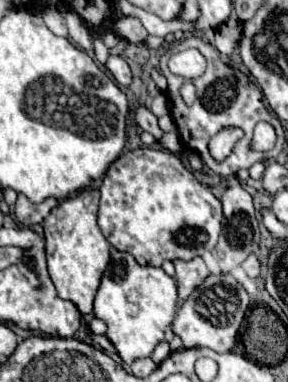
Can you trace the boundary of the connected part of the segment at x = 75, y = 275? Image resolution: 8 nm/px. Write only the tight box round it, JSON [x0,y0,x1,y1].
[43,188,111,314]

